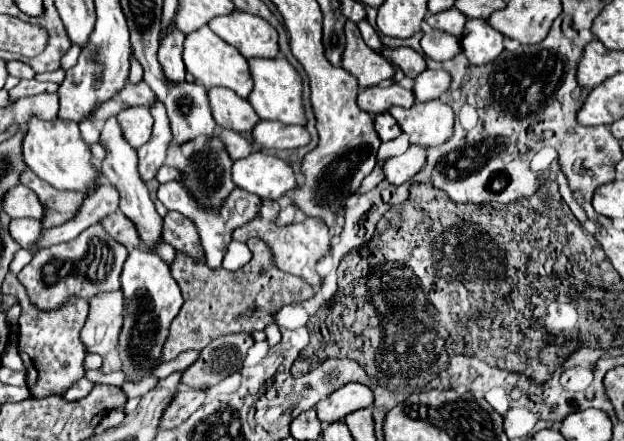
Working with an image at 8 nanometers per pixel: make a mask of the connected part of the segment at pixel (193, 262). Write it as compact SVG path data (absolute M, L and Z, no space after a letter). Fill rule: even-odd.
M250 239L248 247L252 251L252 259L246 267L238 271L226 271L220 267L218 271L210 271L206 257L192 259L184 255L184 251L176 251L176 259L172 263L172 276L176 279L184 305L176 319L170 325L170 335L164 343L164 351L160 361L172 361L184 351L202 351L212 339L228 333L252 333L256 329L266 329L276 323L276 315L284 305L302 303L314 297L314 289L304 283L304 279L288 275L274 267L272 253L260 239Z

